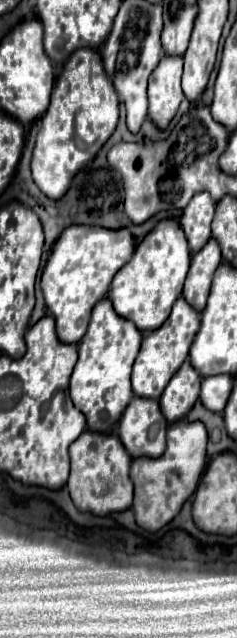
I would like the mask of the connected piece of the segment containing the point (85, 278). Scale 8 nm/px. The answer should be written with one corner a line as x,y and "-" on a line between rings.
70,225
54,243
42,271
42,293
48,313
56,319
56,333
64,343
78,343
88,327
92,307
106,297
116,271
130,261
134,253
132,233
122,229
104,229
94,225

